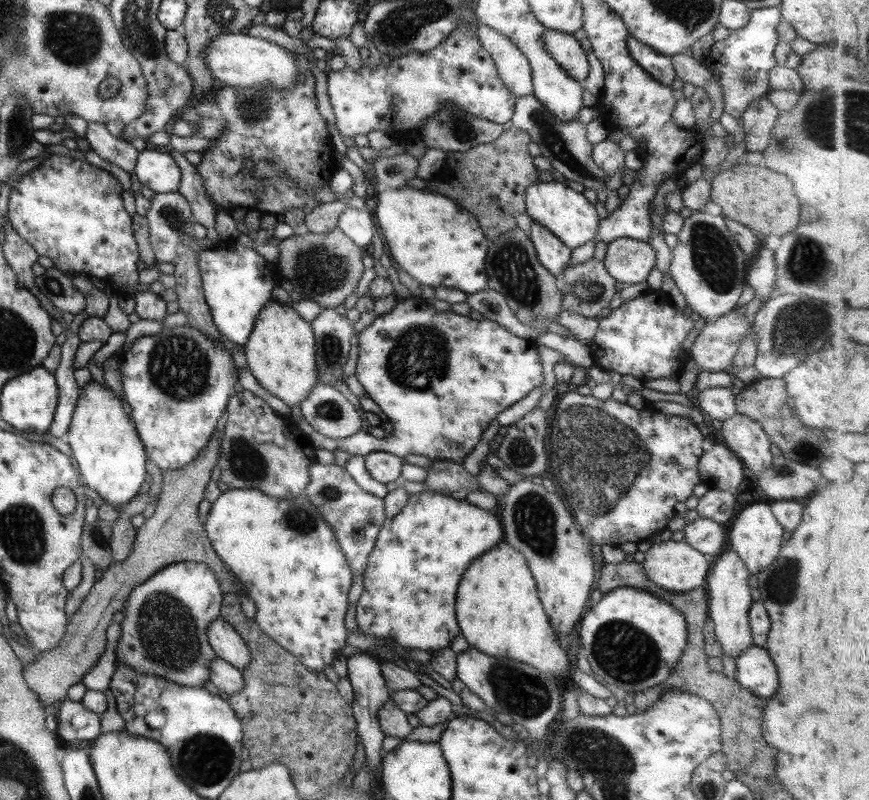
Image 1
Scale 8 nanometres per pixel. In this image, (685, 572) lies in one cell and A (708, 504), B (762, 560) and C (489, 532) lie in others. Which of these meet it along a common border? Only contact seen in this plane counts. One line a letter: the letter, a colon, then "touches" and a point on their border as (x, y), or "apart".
A: apart
B: apart
C: apart

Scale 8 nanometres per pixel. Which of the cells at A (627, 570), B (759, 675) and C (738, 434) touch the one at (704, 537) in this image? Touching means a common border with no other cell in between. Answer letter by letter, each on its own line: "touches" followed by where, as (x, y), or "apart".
A: apart
B: apart
C: apart

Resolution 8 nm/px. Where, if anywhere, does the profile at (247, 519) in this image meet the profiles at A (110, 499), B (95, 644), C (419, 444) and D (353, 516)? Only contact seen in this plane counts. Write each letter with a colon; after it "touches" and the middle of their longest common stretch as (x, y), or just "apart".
A: apart
B: touches (217, 555)
C: apart
D: touches (329, 529)

